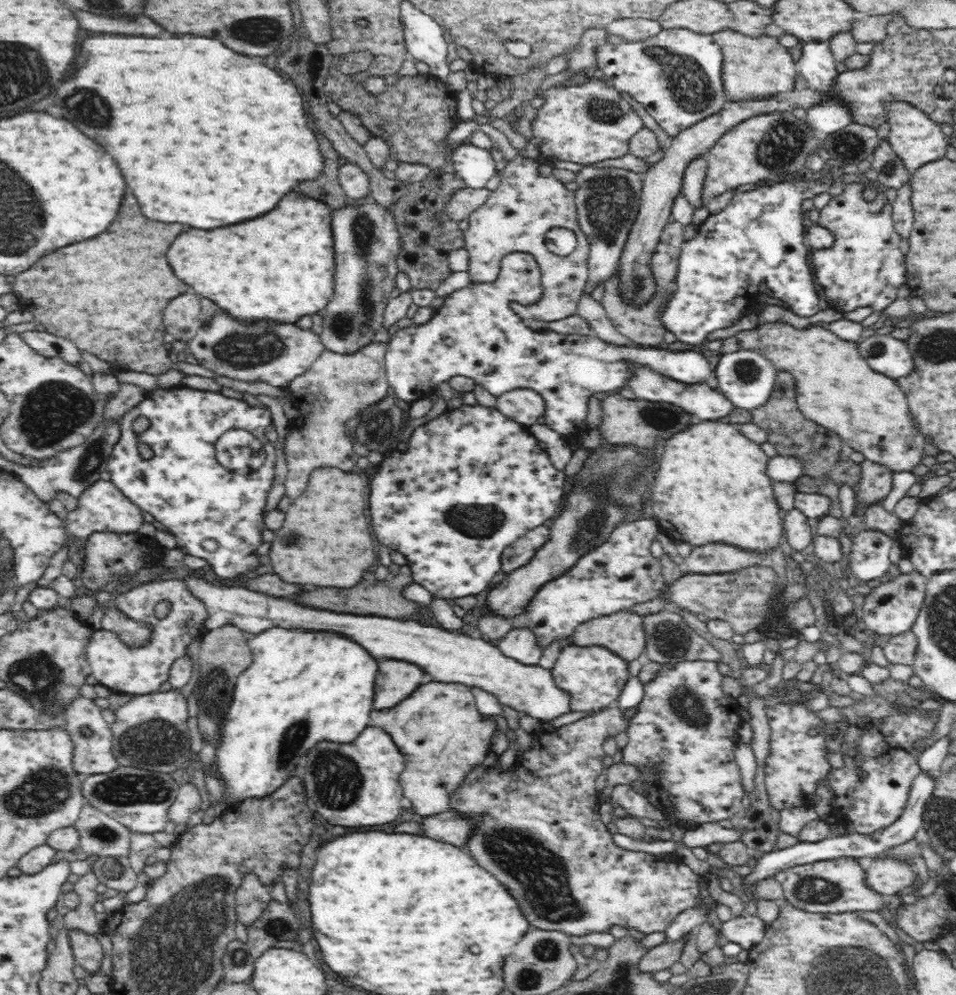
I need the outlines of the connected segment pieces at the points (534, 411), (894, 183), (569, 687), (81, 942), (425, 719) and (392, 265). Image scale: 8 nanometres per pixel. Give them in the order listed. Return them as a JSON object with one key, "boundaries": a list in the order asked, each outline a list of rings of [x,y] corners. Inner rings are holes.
{"boundaries":[[[[516,388],[516,390],[497,396],[496,400],[496,408],[504,416],[508,416],[524,426],[530,427],[537,424],[538,418],[545,415],[544,399],[529,388]]],[[[883,139],[876,148],[874,156],[871,158],[872,170],[878,174],[878,184],[889,187],[890,189],[898,189],[908,182],[907,169],[900,162],[898,156],[892,152],[891,146],[887,139]]],[[[570,643],[563,645],[551,676],[557,688],[570,696],[572,711],[597,713],[616,704],[630,678],[628,667],[629,662],[602,646],[580,647]]],[[[70,929],[69,941],[73,950],[75,964],[79,964],[88,972],[96,972],[104,958],[100,941],[93,934],[88,934],[78,929]]],[[[427,682],[422,684],[409,698],[402,700],[392,708],[372,710],[372,726],[380,726],[392,737],[396,747],[400,749],[405,759],[404,772],[400,774],[400,786],[404,796],[412,800],[416,814],[432,816],[446,812],[449,808],[451,794],[460,783],[470,774],[474,766],[483,765],[486,755],[491,751],[490,739],[496,731],[496,724],[484,720],[477,710],[471,688],[462,684],[444,684]]],[[[373,200],[366,204],[348,202],[334,211],[334,296],[324,308],[324,328],[320,334],[322,346],[326,347],[326,350],[352,355],[374,341],[376,332],[382,330],[386,302],[396,291],[396,278],[399,274],[396,258],[402,248],[402,234],[394,222],[394,214]]]]}

